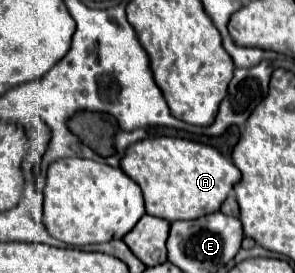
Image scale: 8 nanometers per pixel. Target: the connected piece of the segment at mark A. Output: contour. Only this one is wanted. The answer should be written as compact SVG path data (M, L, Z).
M154 137L130 145L120 167L142 187L146 213L166 221L198 219L216 213L242 177L231 158L218 149L176 137Z

